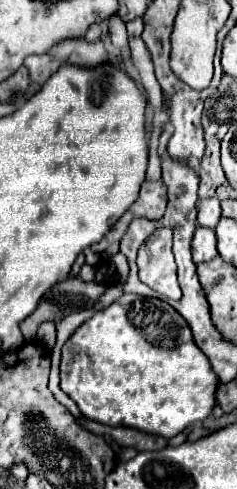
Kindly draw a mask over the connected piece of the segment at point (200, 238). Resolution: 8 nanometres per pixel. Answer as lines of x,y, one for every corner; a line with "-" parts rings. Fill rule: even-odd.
197,227
193,241
191,241
191,251
193,251
193,263
205,263
215,259
217,253
217,239
215,239
215,231
207,229
207,227

